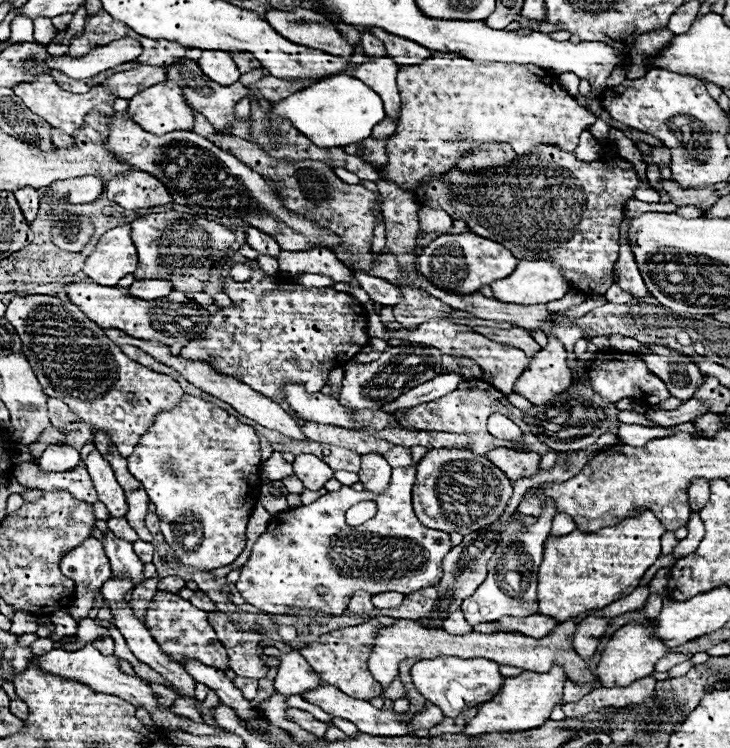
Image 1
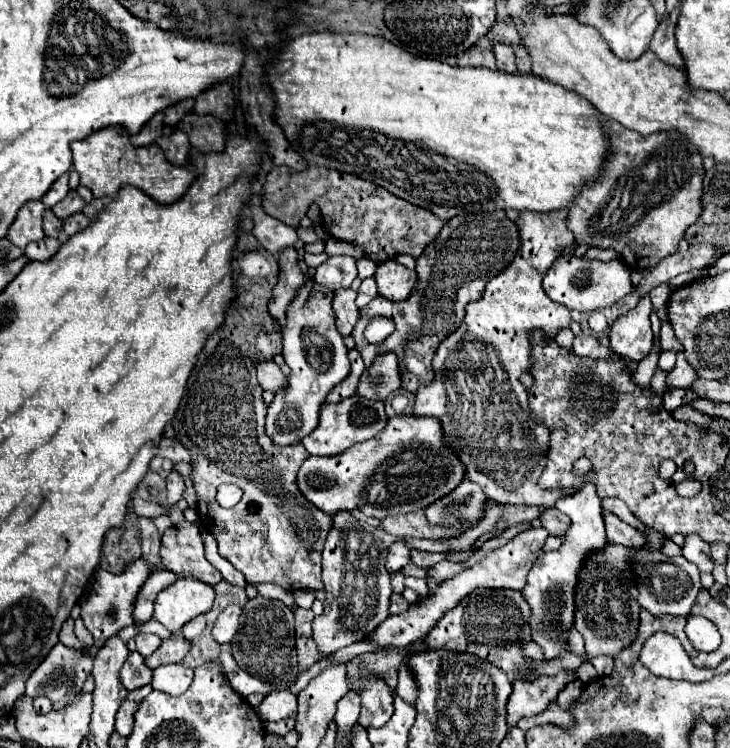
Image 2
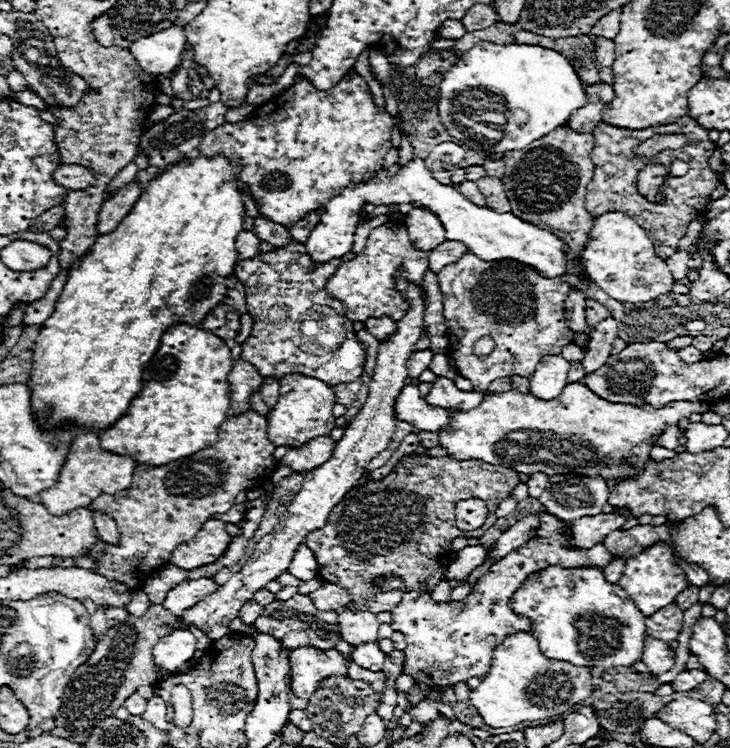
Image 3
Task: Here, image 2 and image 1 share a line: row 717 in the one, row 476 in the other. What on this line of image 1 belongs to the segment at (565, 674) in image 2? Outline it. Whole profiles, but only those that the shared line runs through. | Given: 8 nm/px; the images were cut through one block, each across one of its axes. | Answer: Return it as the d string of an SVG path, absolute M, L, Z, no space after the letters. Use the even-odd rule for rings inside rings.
M490 450L486 454L512 482L518 478L530 478L538 474L540 456L534 452L516 452L516 450Z

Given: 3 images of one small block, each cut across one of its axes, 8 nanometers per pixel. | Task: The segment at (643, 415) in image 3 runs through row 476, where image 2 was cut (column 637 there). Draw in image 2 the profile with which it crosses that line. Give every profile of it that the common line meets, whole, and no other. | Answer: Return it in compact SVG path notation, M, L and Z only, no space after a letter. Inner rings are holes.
M608 544L606 552L594 554L580 572L576 586L576 622L574 628L586 642L590 656L616 656L622 648L634 642L640 624L640 604L636 602L636 580L630 572L630 548Z

